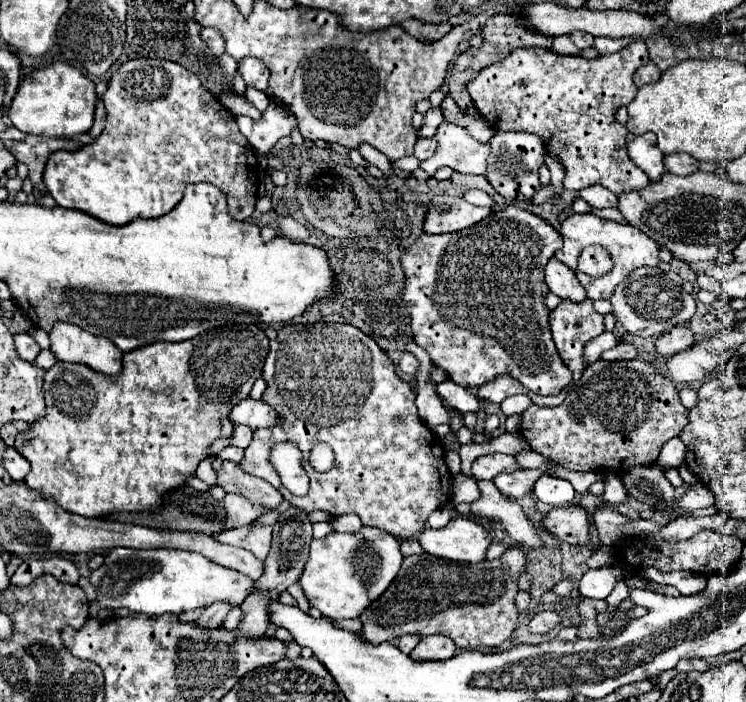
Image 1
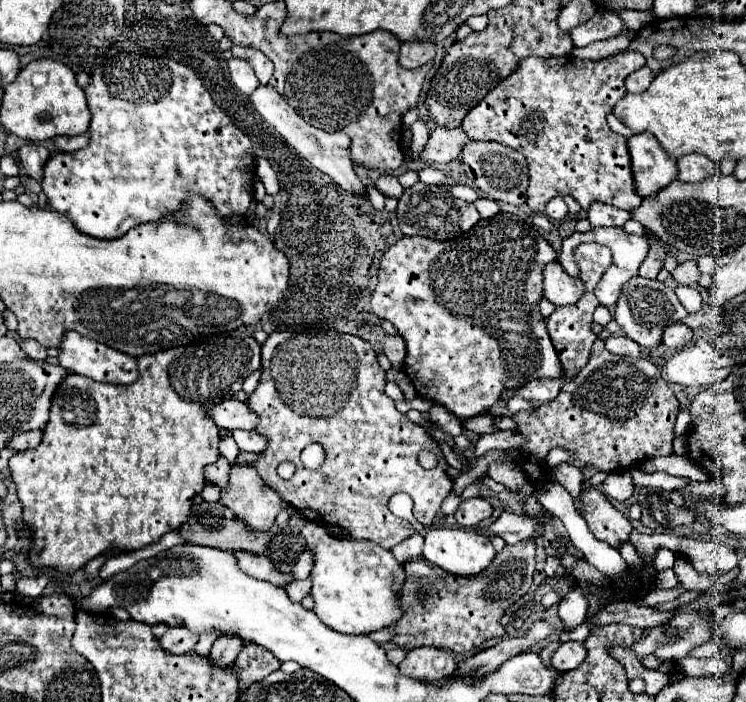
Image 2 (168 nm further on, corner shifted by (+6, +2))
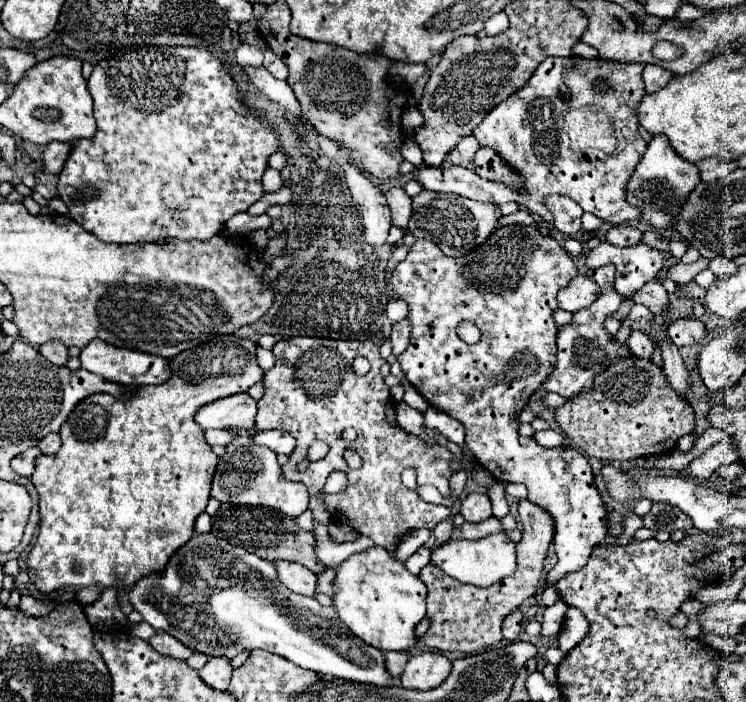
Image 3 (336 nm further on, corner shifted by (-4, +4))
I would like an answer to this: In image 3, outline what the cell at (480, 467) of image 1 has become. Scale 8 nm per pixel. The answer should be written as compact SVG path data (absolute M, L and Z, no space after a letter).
M520 500L520 522L522 522L522 540L518 542L518 564L516 564L516 570L506 576L504 580L500 580L498 584L492 584L488 588L478 588L478 586L468 586L468 584L462 584L450 576L446 576L440 568L436 568L434 564L428 564L426 568L422 568L420 572L420 578L422 582L426 582L428 586L428 618L430 618L430 628L428 632L420 638L426 646L434 648L434 650L440 650L440 652L462 652L462 654L478 654L478 652L484 652L488 650L490 646L498 644L502 640L502 620L518 610L518 606L536 594L538 590L538 582L540 582L540 576L542 576L542 566L544 566L544 558L546 558L546 550L550 546L550 542L554 540L554 518L544 510L540 508L538 504L530 502L530 500Z

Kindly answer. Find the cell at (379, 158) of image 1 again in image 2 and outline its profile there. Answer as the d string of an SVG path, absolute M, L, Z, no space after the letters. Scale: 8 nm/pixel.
M382 174L380 178L378 178L378 182L376 182L376 188L378 188L378 192L380 194L384 194L386 198L400 198L402 196L402 192L404 192L404 188L400 186L400 182L394 178L394 176L390 176L390 174Z

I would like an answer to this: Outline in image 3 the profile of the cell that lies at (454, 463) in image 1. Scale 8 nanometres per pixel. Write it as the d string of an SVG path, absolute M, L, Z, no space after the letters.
M462 469L461 471L453 474L450 478L450 488L452 496L448 499L443 499L443 505L451 507L454 502L461 497L467 481L467 472Z

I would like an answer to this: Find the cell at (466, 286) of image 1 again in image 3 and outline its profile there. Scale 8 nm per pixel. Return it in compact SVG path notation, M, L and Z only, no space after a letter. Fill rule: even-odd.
M512 224L512 226L498 226L482 246L474 248L470 254L466 256L458 256L458 258L452 258L452 256L446 256L434 242L430 240L416 240L412 244L412 248L408 250L408 256L396 264L396 268L392 270L390 278L388 278L388 290L394 292L396 296L400 296L406 304L408 304L408 322L412 326L412 336L410 336L410 348L406 352L402 352L402 356L398 356L398 362L402 366L402 372L406 376L406 380L428 400L430 406L454 416L456 420L460 420L466 428L466 446L468 450L472 452L472 456L498 480L498 482L520 482L528 488L528 500L546 508L552 516L554 516L554 522L556 522L556 532L554 532L554 546L556 546L556 554L558 554L558 562L556 566L548 572L548 578L546 582L548 584L556 584L558 578L562 578L566 572L574 572L578 568L582 568L582 564L586 564L592 548L596 544L600 544L606 536L608 536L608 516L606 516L606 506L602 502L602 496L594 484L594 474L592 474L592 466L588 464L588 460L578 452L574 450L572 446L562 446L562 448L544 448L540 446L534 438L524 438L518 434L518 414L520 410L526 406L528 398L534 394L534 390L540 388L542 380L546 380L546 376L554 370L554 356L556 356L556 332L558 332L558 324L554 322L552 318L552 312L558 308L558 302L556 302L556 294L560 288L564 288L574 276L578 274L572 258L568 256L568 252L552 238L552 236L544 236L540 234L540 230L536 226L524 226L524 224ZM460 322L474 322L480 332L482 332L482 338L480 342L476 344L466 344L464 340L460 340L458 336L458 326Z

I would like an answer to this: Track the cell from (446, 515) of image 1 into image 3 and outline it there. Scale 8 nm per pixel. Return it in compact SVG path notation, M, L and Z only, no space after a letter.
M421 528L412 531L404 537L404 540L400 542L398 550L394 553L397 560L400 560L403 564L405 561L414 553L420 546L425 545L425 543L430 538L431 531L426 528Z

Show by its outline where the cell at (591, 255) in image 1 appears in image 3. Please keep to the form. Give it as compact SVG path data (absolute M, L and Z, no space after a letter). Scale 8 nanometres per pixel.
M606 264L606 266L600 266L596 270L588 270L586 276L590 278L598 278L598 286L602 288L600 296L596 298L594 304L590 304L588 308L582 308L578 312L572 314L572 322L566 324L566 326L560 326L558 328L558 360L556 360L556 366L554 366L554 372L542 382L542 390L548 390L548 392L558 392L560 396L564 398L570 398L574 394L578 394L582 388L590 386L592 384L592 378L602 372L602 368L610 366L610 362L622 352L622 356L628 350L628 346L622 346L614 340L614 336L610 336L604 328L604 318L612 312L618 310L622 298L618 296L618 292L614 292L614 264Z

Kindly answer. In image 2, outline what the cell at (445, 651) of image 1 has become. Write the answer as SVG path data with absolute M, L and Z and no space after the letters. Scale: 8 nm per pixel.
M424 646L406 652L406 658L400 662L398 668L408 678L416 678L422 682L438 682L454 674L456 662L450 652Z

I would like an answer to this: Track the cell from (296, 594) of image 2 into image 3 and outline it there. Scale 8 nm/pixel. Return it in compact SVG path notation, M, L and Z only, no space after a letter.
M324 568L318 574L318 584L316 584L316 594L320 594L320 590L328 596L332 596L332 580L334 580L334 568Z

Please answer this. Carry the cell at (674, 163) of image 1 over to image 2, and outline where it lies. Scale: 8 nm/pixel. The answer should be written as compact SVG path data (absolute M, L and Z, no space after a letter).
M688 154L678 160L678 180L682 182L702 182L708 176L714 176L720 172L718 164L712 162L708 156L700 154Z

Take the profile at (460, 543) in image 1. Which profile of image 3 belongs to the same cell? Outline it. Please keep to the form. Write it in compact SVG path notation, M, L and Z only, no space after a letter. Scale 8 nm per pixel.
M504 532L474 540L474 542L448 540L440 546L432 548L432 564L462 584L490 586L490 584L496 584L498 580L506 578L510 572L514 572L514 568L516 568L516 544Z

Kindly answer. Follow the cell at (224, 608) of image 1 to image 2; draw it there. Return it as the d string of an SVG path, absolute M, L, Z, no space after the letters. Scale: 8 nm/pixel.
M168 628L166 634L160 638L160 646L170 654L186 654L194 650L198 636L186 628Z

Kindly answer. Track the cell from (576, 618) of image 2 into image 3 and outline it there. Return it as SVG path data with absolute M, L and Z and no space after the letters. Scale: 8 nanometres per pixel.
M570 606L566 612L566 622L558 634L558 648L562 652L570 652L586 634L588 634L590 622L582 614L582 610Z

